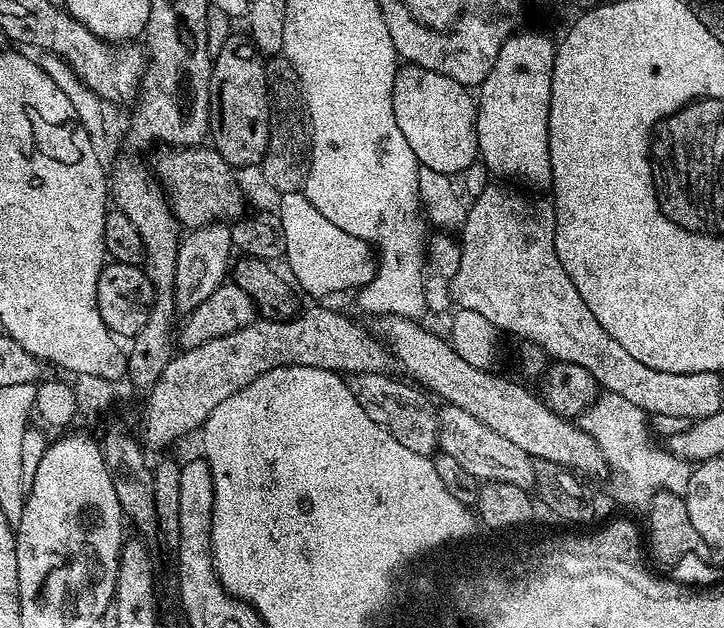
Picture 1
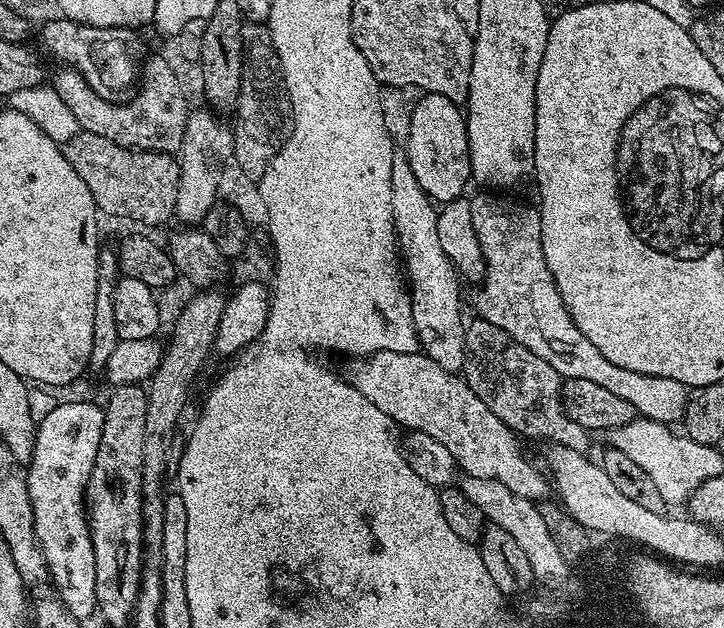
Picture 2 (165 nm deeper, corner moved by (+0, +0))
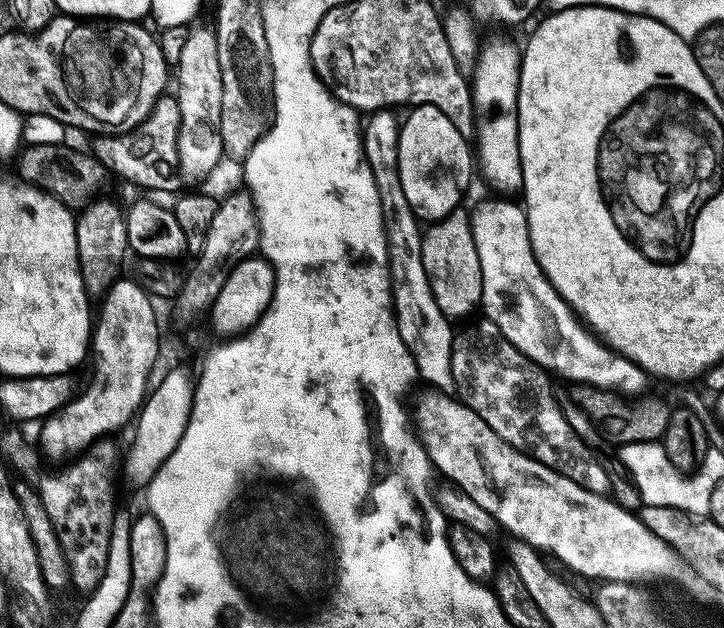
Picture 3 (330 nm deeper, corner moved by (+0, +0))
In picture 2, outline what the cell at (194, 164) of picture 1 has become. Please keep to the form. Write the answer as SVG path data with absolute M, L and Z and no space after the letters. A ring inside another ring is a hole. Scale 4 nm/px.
M80 130L77 135L70 139L68 143L63 145L64 157L70 162L70 166L74 166L78 170L78 178L82 178L82 182L86 182L87 189L94 198L97 209L101 213L104 212L108 216L117 216L120 220L133 220L136 224L164 224L169 219L170 221L176 214L176 191L178 190L178 178L180 177L180 165L175 155L167 152L142 152L134 148L123 148L114 142L110 142L110 138L102 138L102 134L90 134Z

